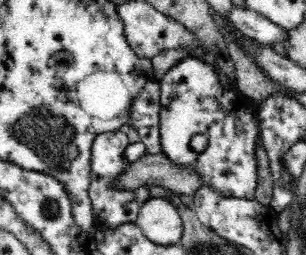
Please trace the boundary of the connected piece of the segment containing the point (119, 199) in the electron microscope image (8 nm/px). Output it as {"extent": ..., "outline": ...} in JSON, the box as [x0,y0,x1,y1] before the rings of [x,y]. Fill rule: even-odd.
{"extent":[88,130,140,234],"outline":[[[124,130],[104,133],[95,138],[91,146],[91,180],[88,186],[88,198],[92,205],[92,216],[96,228],[104,234],[114,234],[123,224],[134,223],[140,210],[140,202],[135,195],[134,188],[127,188],[122,178],[132,168],[132,161],[128,161],[127,146],[129,138]]]}

